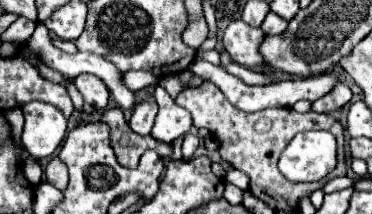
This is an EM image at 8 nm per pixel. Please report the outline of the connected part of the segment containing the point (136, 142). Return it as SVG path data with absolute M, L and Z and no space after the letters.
M110 108L102 114L100 122L108 124L110 128L110 140L112 140L112 148L116 152L116 158L120 160L122 166L126 168L136 168L140 156L146 150L156 150L162 158L172 154L172 144L164 144L154 140L152 136L138 136L130 130L130 126L124 120L124 114L120 108Z

